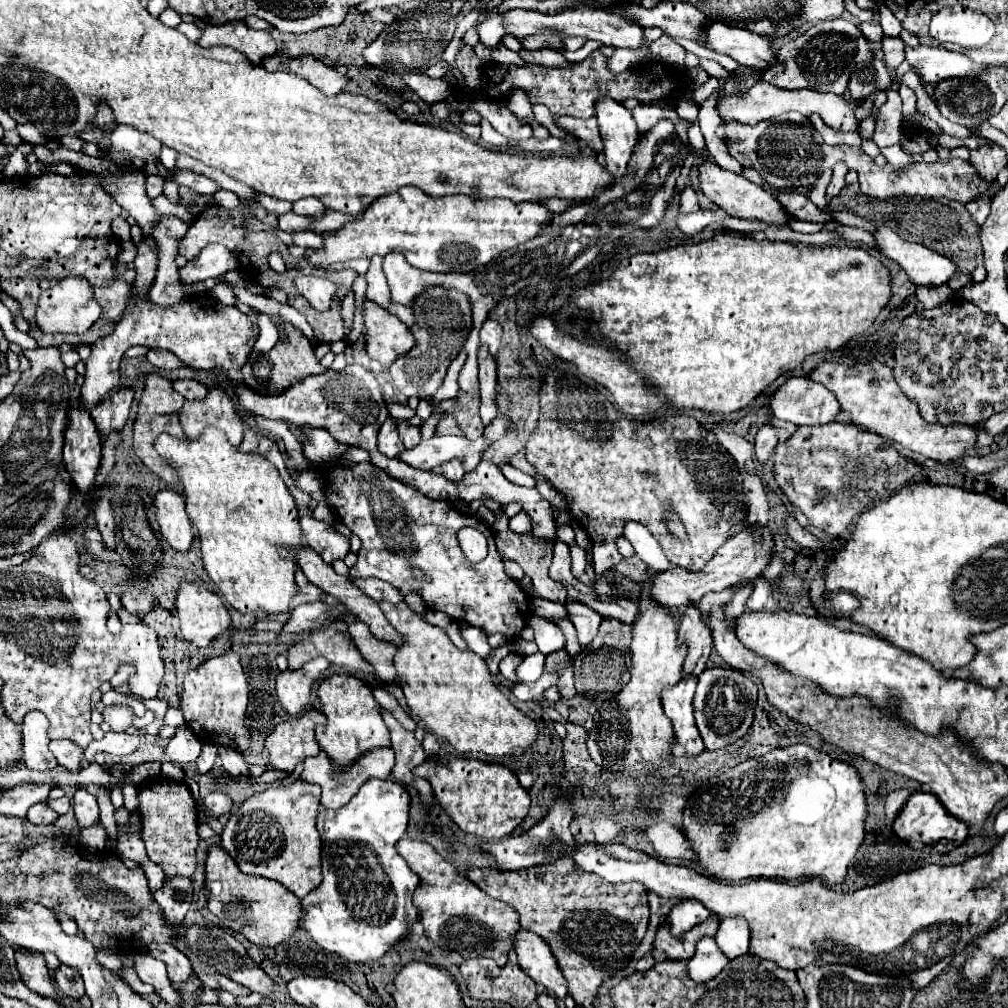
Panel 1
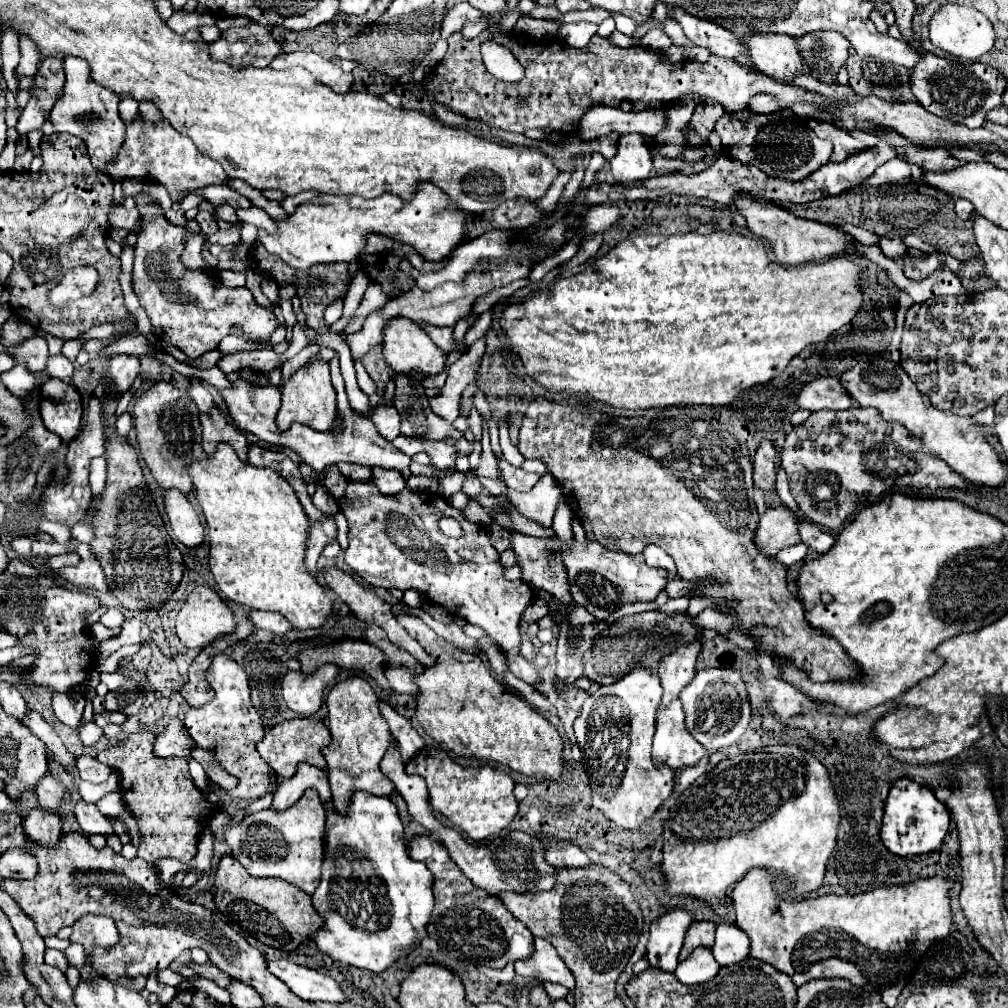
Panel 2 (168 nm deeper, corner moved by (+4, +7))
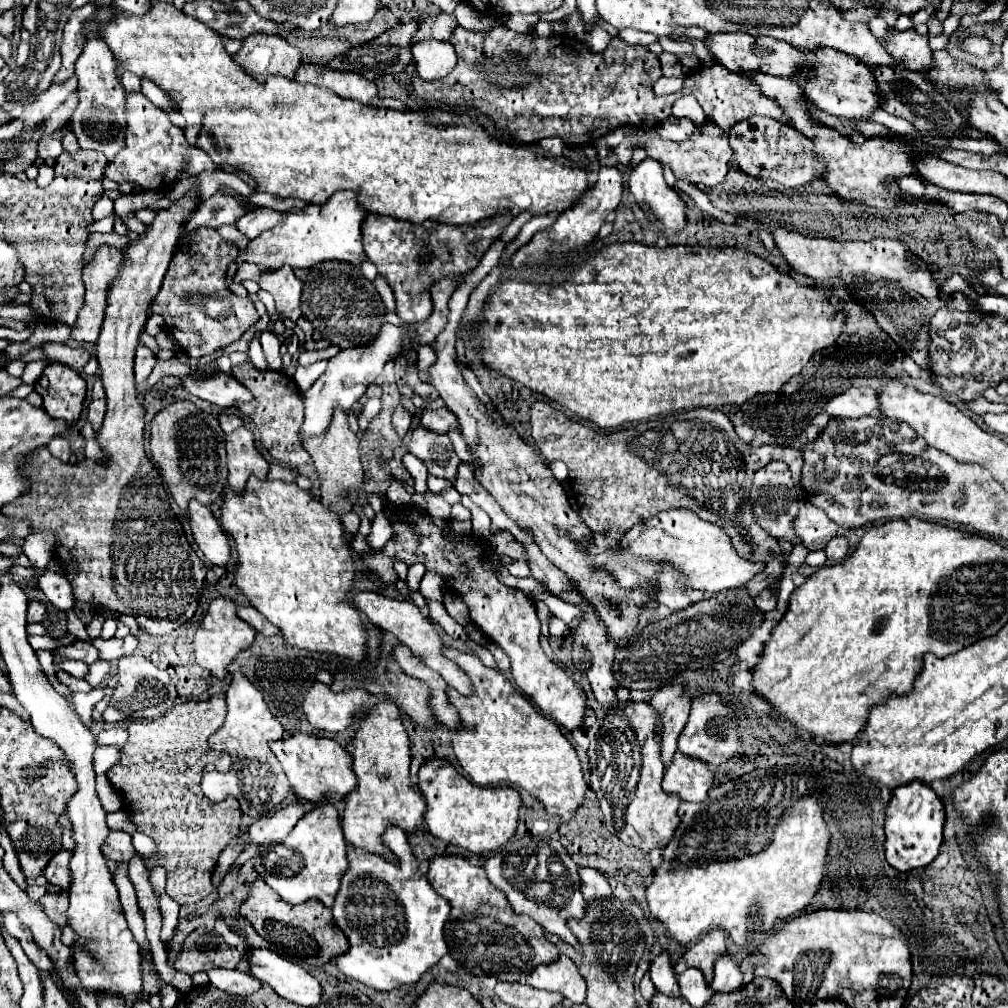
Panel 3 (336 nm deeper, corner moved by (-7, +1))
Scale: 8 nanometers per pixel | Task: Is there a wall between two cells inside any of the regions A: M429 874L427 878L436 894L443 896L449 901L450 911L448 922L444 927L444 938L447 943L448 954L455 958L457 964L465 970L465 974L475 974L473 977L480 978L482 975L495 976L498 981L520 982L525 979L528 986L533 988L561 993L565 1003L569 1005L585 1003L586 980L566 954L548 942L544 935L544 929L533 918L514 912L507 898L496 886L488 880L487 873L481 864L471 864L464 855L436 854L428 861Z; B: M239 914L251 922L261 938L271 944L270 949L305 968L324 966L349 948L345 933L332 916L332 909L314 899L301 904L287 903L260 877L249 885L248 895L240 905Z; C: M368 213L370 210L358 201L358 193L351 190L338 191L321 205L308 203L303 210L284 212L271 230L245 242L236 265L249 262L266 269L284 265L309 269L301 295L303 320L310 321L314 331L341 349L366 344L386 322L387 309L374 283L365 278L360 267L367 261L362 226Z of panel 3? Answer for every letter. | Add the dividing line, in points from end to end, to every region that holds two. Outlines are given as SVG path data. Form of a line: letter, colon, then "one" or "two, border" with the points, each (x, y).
A: two, border (560, 954), (549, 963), (537, 965), (525, 979)
B: one
C: two, border (359, 267), (345, 261), (328, 260), (322, 261), (309, 269)

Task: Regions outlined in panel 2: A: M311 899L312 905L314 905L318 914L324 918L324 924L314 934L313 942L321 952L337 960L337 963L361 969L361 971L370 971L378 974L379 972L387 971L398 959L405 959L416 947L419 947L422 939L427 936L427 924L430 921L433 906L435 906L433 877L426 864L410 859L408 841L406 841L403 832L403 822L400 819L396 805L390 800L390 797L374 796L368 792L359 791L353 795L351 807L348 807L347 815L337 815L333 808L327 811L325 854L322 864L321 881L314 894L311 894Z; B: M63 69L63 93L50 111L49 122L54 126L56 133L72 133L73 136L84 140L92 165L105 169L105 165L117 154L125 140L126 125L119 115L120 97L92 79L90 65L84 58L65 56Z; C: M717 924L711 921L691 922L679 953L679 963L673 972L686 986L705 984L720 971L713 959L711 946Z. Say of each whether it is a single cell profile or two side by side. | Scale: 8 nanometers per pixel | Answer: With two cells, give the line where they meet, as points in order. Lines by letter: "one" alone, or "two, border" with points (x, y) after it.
A: one
B: one
C: two, border (710, 949), (702, 946), (696, 947), (684, 959), (679, 961)

